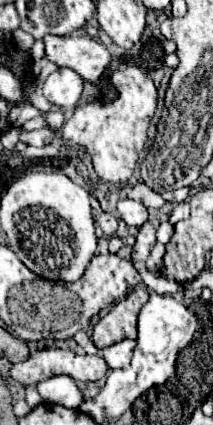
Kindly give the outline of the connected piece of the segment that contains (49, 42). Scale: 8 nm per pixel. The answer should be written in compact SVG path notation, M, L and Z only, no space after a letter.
M45 35L43 45L49 61L57 63L59 67L75 69L85 81L91 83L97 83L101 79L103 71L109 67L111 61L111 53L107 51L107 47L87 35Z

